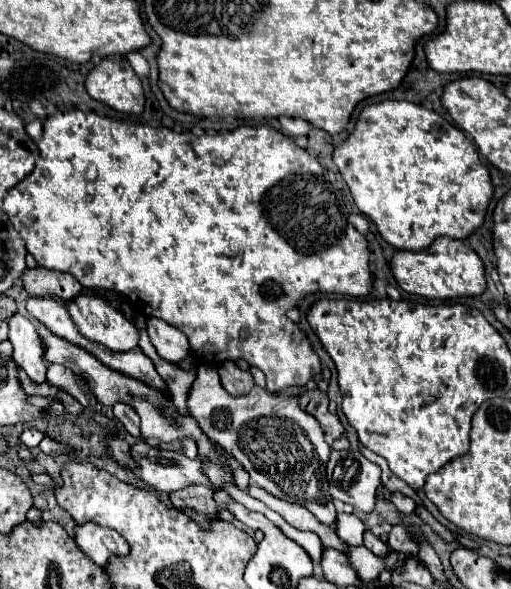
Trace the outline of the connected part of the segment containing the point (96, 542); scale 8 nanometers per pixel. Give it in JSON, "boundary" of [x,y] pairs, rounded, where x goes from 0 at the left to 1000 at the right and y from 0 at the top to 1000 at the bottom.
{"boundary":[[[178,886],[151,893],[147,920],[194,964],[209,964],[221,944],[252,941],[249,920],[225,900],[186,893]]]}

